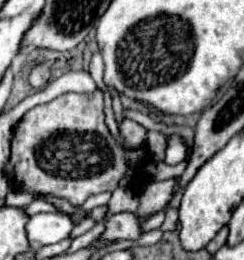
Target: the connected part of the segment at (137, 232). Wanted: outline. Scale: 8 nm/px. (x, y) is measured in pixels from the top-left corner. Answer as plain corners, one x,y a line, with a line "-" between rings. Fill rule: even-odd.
121,212
105,222
105,240
137,240
141,236
141,222
133,212

